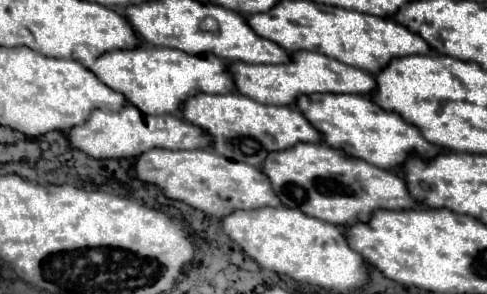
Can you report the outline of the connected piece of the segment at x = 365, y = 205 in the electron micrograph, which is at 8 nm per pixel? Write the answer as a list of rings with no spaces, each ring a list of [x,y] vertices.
[[[296,143],[294,147],[272,151],[264,159],[262,171],[282,205],[334,225],[368,221],[374,209],[412,209],[416,205],[398,173],[346,157],[326,143]]]

